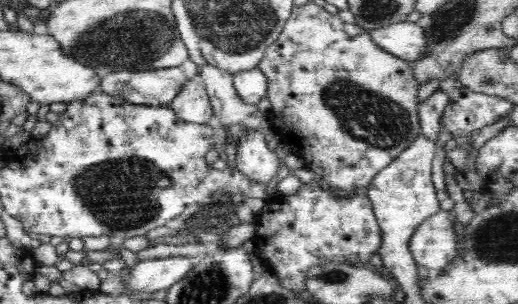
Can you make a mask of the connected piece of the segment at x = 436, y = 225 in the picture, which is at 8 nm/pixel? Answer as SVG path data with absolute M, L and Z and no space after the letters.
M440 210L418 225L408 241L412 259L418 267L434 272L449 265L458 249L454 220L452 211Z

